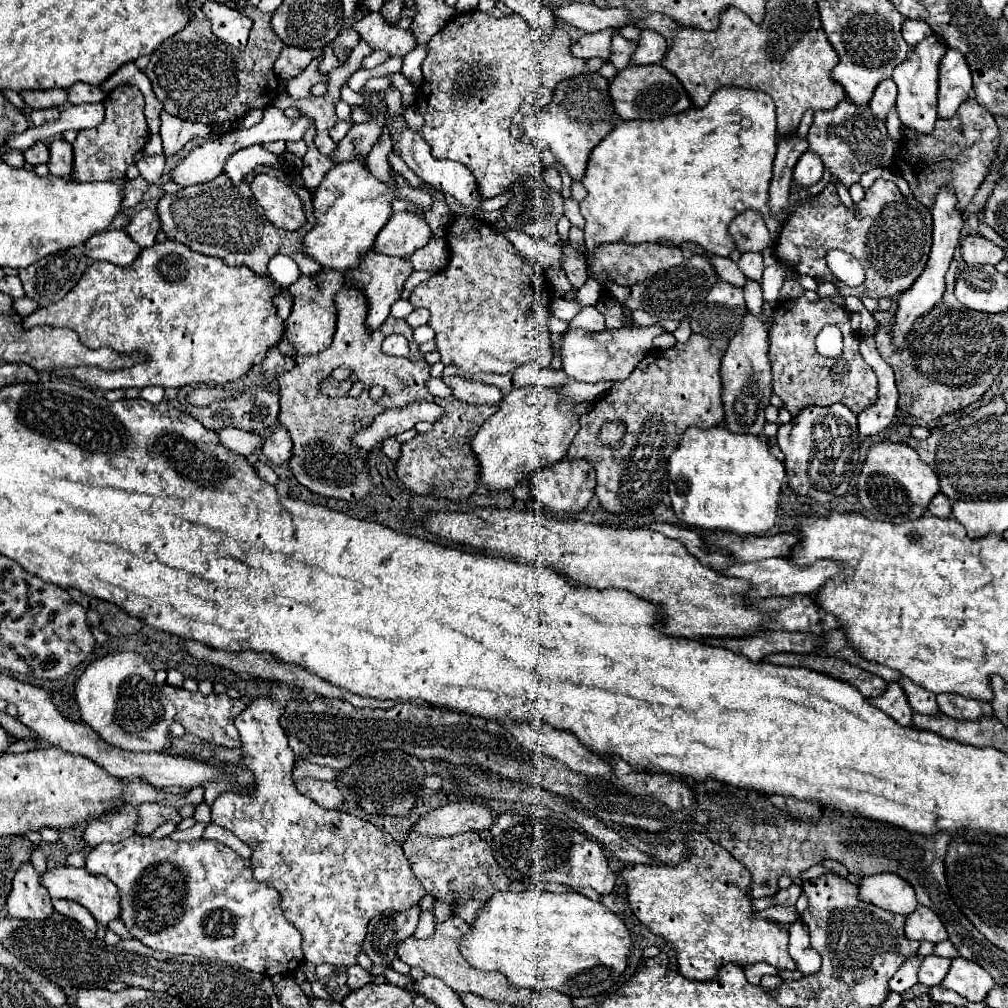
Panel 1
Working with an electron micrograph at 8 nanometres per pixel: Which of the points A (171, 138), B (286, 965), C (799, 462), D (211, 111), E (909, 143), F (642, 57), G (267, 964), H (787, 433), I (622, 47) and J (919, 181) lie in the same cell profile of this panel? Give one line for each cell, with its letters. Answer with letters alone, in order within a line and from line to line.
A
B G
C H
D
E J
F
I

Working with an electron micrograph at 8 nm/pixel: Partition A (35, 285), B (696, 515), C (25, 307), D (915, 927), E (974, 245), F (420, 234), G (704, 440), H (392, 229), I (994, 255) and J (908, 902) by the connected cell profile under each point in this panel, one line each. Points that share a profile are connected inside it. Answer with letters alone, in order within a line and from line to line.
A
B G
C
D
E I
F H
J

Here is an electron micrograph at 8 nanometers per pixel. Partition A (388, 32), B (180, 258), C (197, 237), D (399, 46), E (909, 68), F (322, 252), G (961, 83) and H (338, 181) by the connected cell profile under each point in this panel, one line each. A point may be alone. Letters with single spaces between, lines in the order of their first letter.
A D
B
C
E
F H
G

